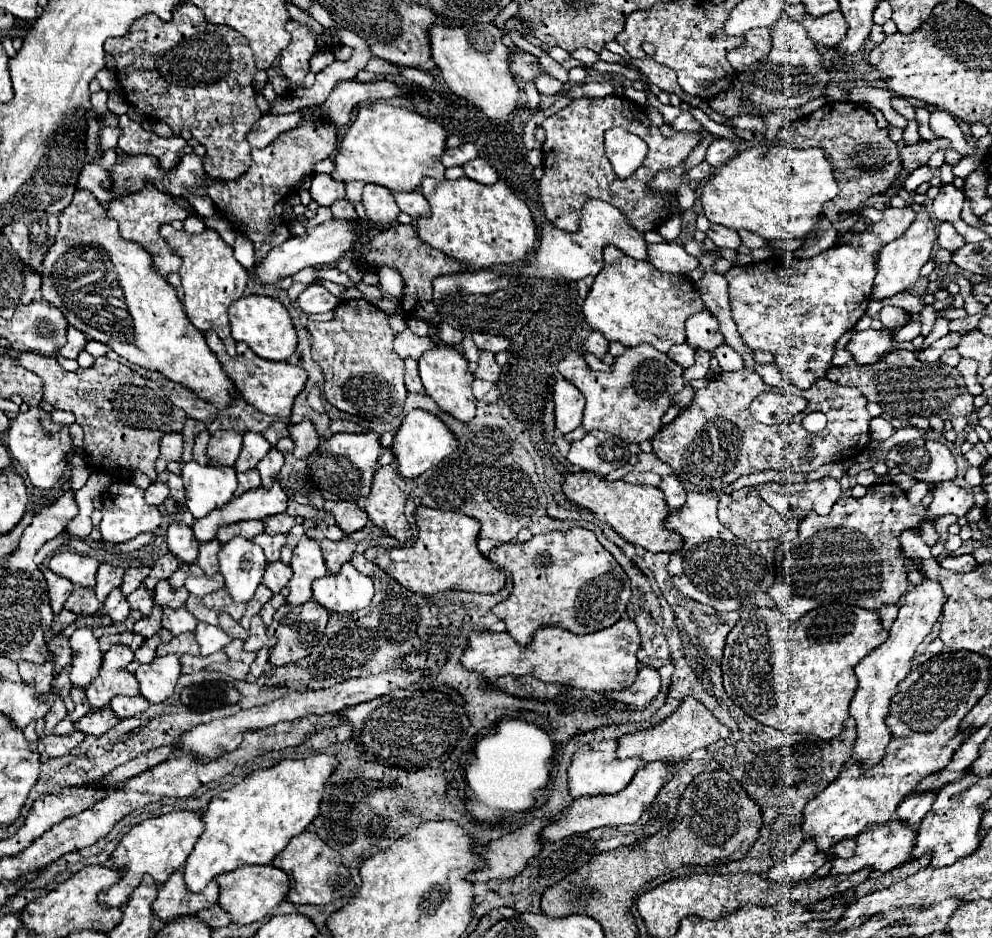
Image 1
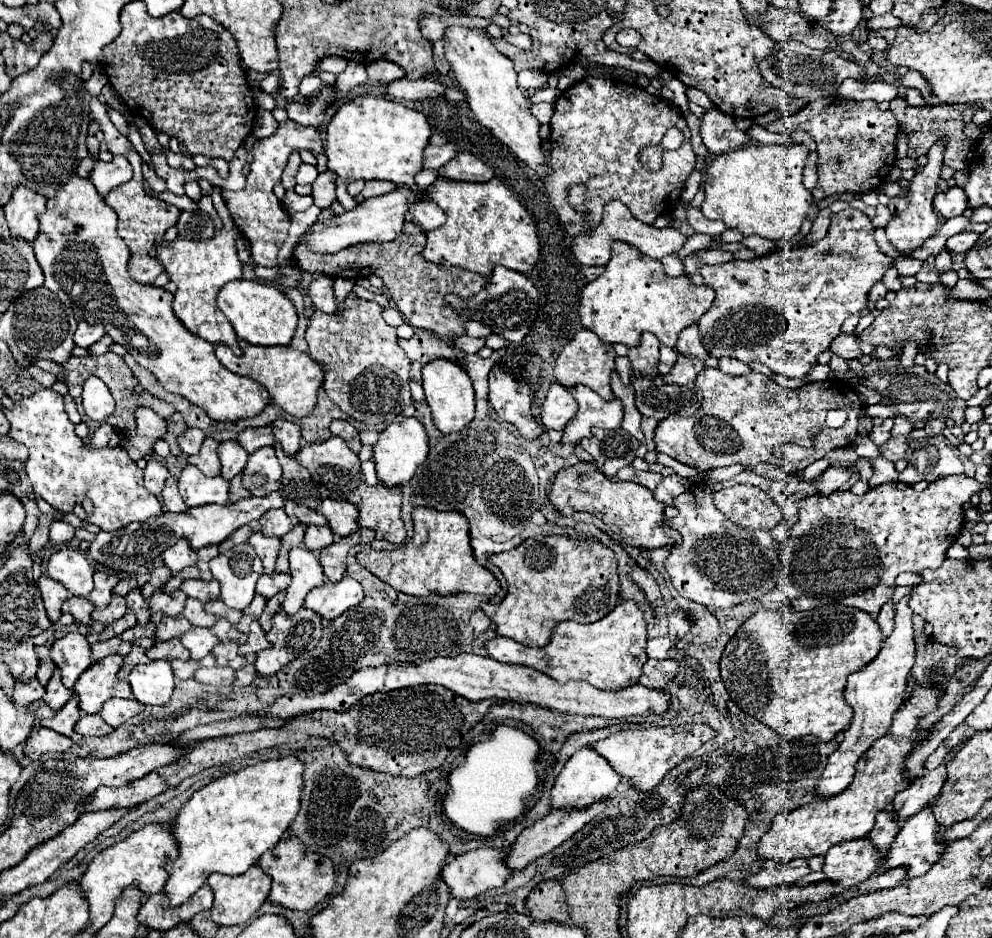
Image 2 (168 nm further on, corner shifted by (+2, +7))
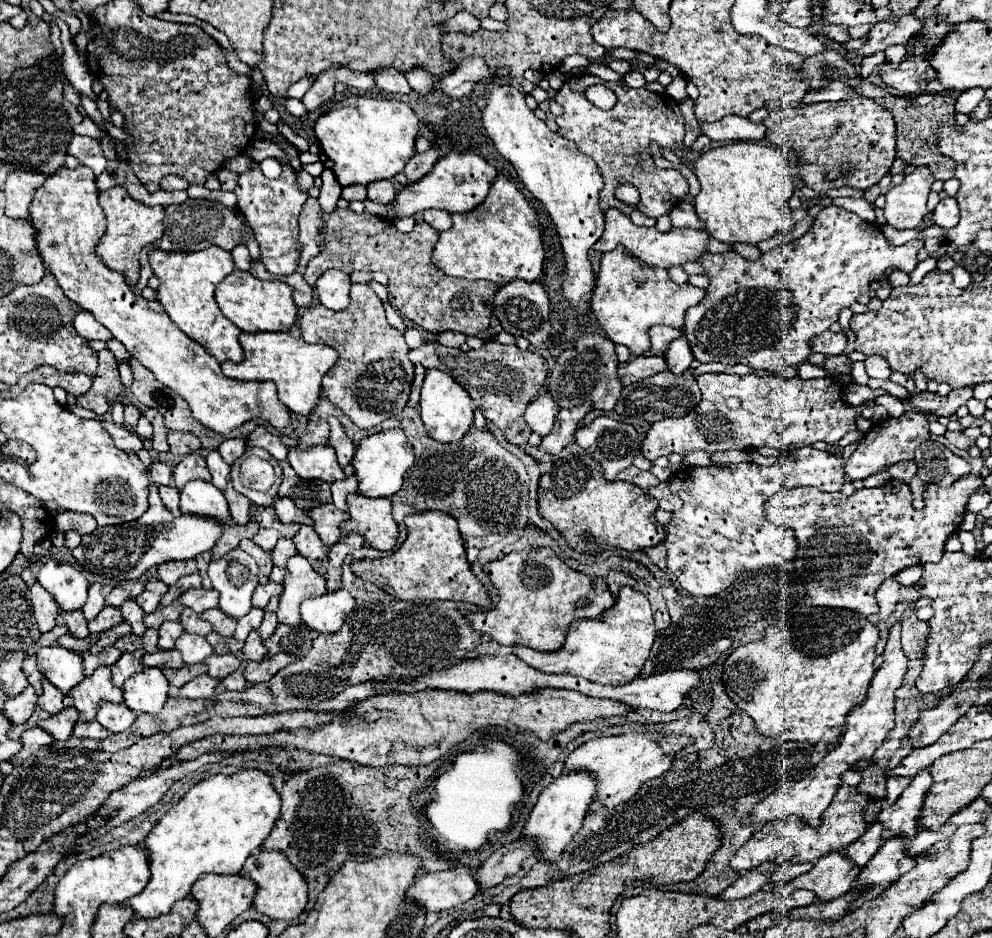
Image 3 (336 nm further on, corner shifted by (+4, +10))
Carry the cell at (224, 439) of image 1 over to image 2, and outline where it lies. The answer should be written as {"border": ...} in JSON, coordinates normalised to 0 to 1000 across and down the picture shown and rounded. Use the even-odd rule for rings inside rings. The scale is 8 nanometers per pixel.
{"border":[[[210,466],[206,472],[204,472],[204,479],[202,483],[190,487],[190,494],[198,496],[206,506],[210,509],[218,509],[222,506],[222,487],[220,487],[220,477],[222,472],[214,466]]]}

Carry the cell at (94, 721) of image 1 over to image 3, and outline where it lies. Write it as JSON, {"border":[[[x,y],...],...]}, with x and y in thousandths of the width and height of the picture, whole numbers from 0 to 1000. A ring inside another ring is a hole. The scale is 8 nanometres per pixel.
{"border":[[[79,768],[73,783],[79,785],[79,787],[95,787],[95,789],[103,789],[103,787],[107,787],[111,780],[109,780],[107,776],[103,776],[97,768],[93,768],[93,770],[81,770],[81,768]]]}

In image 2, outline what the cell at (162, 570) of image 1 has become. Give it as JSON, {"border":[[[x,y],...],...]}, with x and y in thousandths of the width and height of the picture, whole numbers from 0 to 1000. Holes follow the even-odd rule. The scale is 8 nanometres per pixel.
{"border":[[[163,602],[163,604],[155,607],[155,609],[153,609],[151,619],[141,628],[141,630],[143,630],[143,634],[145,634],[145,639],[151,639],[151,636],[153,636],[153,632],[155,632],[155,630],[159,630],[159,628],[169,619],[169,615],[171,615],[171,613],[173,613],[173,611],[169,609],[169,604],[167,604],[167,602]]]}

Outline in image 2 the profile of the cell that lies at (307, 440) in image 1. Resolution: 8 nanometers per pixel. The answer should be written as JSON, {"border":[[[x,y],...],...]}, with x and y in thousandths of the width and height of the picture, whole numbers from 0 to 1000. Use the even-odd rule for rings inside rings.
{"border":[[[278,447],[278,451],[274,451],[274,457],[276,457],[276,466],[278,466],[278,470],[284,472],[286,483],[296,487],[298,481],[302,479],[302,474],[304,474],[302,453],[292,451],[292,449],[286,449],[286,447]]]}

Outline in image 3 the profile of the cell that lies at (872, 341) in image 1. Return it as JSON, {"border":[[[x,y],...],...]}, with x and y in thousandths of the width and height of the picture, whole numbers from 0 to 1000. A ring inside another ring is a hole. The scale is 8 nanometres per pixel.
{"border":[[[833,352],[817,362],[817,371],[819,371],[819,375],[827,375],[831,380],[849,377],[853,371],[853,358],[851,358],[851,354]]]}

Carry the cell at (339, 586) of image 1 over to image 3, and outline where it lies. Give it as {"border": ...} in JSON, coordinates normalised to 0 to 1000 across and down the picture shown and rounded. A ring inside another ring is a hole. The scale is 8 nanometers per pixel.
{"border":[[[347,627],[331,631],[323,638],[306,640],[302,648],[304,663],[321,676],[339,676],[345,670],[347,659],[357,648],[357,644],[357,638]]]}

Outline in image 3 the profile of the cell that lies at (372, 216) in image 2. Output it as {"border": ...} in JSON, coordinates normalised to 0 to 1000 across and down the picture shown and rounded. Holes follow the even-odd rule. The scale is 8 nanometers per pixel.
{"border":[[[458,162],[458,164],[452,164],[450,168],[444,168],[438,175],[435,183],[429,186],[429,190],[425,190],[421,196],[407,198],[407,203],[399,207],[397,222],[403,232],[417,230],[419,226],[427,226],[431,222],[452,224],[454,228],[456,226],[462,226],[462,228],[474,226],[488,215],[500,188],[502,188],[500,179],[494,177],[488,168],[484,168],[480,164],[460,164]]]}

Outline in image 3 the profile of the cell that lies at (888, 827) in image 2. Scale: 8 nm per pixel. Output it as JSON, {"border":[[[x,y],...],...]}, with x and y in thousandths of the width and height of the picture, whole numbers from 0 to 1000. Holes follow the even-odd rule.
{"border":[[[883,876],[881,881],[877,881],[863,898],[859,898],[851,910],[865,923],[865,925],[871,925],[873,919],[883,910],[883,906],[889,902],[889,896],[887,896],[887,889],[889,889],[889,881]]]}

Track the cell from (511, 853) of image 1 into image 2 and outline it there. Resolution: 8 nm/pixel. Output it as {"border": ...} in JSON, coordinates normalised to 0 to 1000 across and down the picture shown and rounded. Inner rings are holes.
{"border":[[[484,903],[466,909],[446,926],[446,935],[452,941],[456,956],[464,958],[476,958],[492,948],[506,946],[514,931],[510,907],[504,903]]]}

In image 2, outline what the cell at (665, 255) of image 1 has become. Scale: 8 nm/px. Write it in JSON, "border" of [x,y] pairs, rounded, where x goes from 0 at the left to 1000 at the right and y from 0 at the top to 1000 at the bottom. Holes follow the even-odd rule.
{"border":[[[681,270],[671,272],[671,274],[667,276],[667,283],[669,283],[669,289],[671,289],[671,291],[675,291],[677,295],[681,295],[681,293],[688,293],[688,291],[690,291],[690,287],[688,287],[688,278],[685,278],[685,274],[683,274]]]}

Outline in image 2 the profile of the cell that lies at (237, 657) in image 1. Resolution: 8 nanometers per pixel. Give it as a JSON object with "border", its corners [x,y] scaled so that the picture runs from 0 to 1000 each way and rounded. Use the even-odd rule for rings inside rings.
{"border":[[[228,683],[228,686],[220,686],[214,696],[218,698],[220,709],[230,709],[236,713],[242,713],[244,709],[248,709],[248,700],[244,700],[240,696],[240,686],[238,683]]]}

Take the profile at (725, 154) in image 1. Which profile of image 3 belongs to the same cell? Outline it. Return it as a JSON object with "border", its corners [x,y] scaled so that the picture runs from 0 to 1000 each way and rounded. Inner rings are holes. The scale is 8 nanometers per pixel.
{"border":[[[742,122],[730,124],[728,128],[718,132],[706,132],[706,139],[720,151],[746,151],[746,149],[766,151],[772,145],[772,134],[768,130],[764,132]]]}

